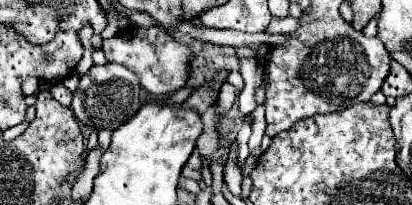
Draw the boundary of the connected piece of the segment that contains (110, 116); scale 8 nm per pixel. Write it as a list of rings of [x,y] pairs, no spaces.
[[[107,63],[103,67],[93,65],[85,75],[81,75],[79,87],[73,93],[73,103],[71,103],[73,115],[79,123],[87,127],[97,127],[97,129],[109,129],[109,131],[129,121],[139,107],[141,107],[139,79],[119,63]]]

